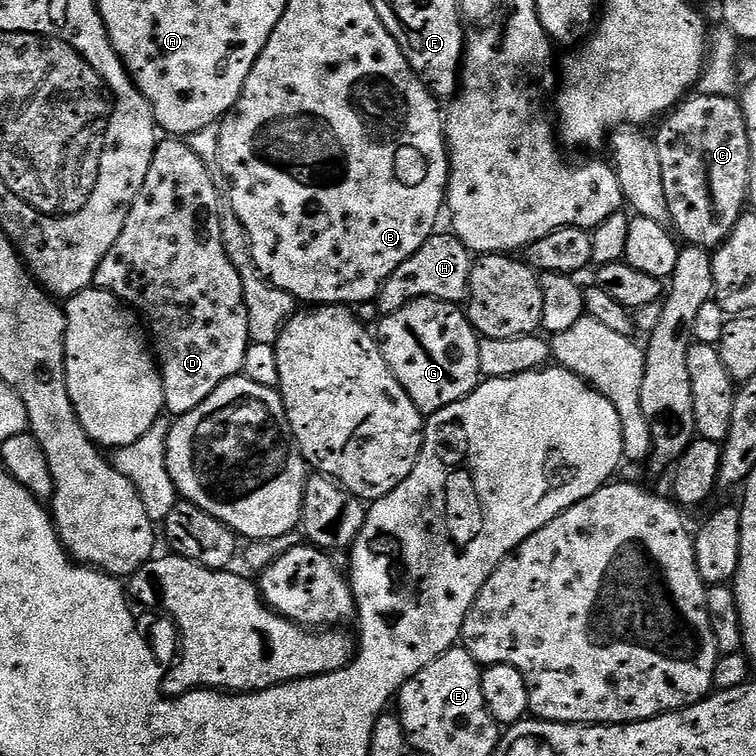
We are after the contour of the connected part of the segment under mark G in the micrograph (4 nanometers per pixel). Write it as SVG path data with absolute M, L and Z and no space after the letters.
M422 298L402 306L394 314L383 317L379 321L378 343L382 350L382 358L386 358L386 366L398 378L402 390L410 394L410 402L418 406L425 418L433 416L438 410L450 406L465 398L482 383L478 366L478 346L481 337L468 320L465 309L455 304L447 304L445 300Z

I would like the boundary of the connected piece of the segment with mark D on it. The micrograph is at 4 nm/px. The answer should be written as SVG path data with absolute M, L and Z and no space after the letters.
M180 138L164 139L157 143L146 182L126 218L122 234L118 234L118 242L102 258L94 284L124 301L145 321L152 320L156 333L151 333L150 340L164 380L164 407L179 418L206 402L222 382L243 373L250 341L242 278L238 278L238 270L234 270L234 262L230 262L222 242L221 189L214 186L202 158L190 150L187 142Z

